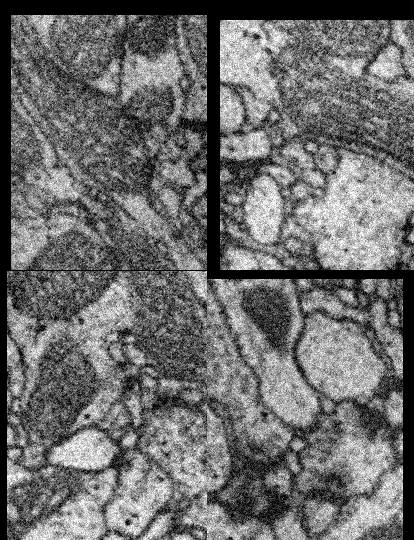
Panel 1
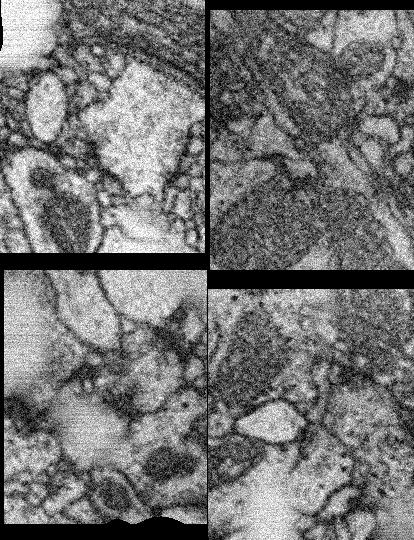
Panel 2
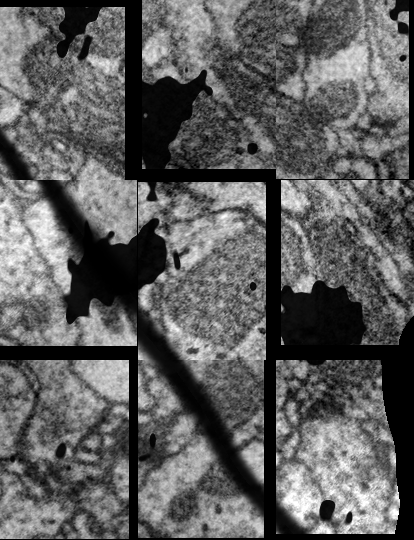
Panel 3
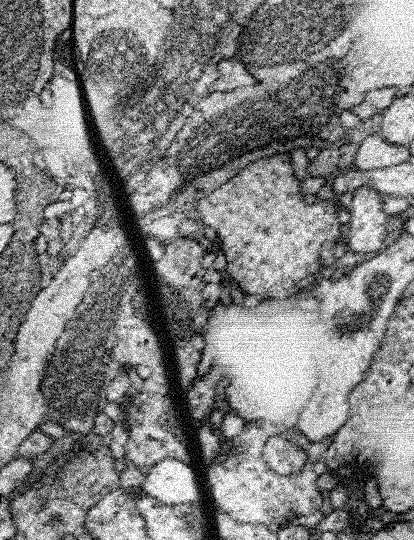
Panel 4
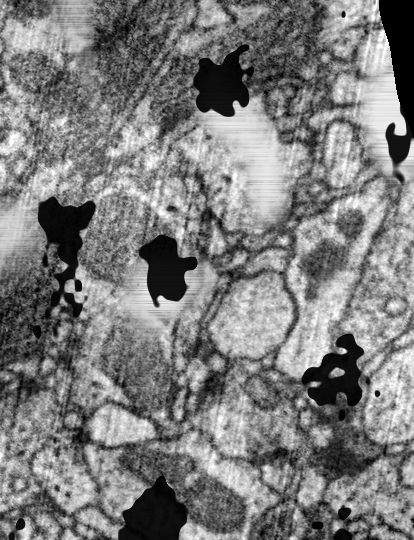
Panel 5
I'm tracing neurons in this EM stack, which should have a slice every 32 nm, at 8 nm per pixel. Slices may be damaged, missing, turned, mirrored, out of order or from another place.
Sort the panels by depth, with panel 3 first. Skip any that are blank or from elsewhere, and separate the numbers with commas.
3, 2, 1, 5, 4

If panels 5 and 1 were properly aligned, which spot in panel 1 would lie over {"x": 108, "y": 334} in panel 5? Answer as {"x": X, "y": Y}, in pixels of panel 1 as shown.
{"x": 86, "y": 358}

